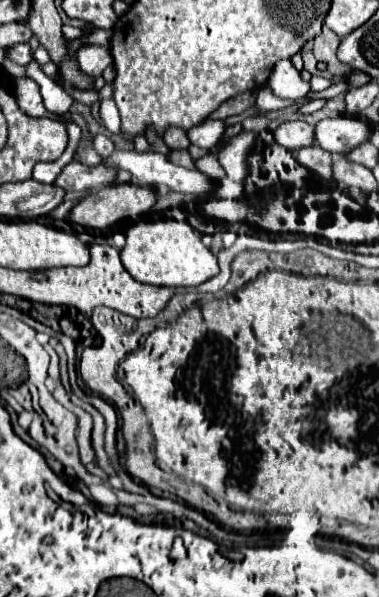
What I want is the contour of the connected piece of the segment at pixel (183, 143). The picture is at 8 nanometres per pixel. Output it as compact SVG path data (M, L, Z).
M173 127L173 129L167 129L165 131L165 137L163 137L165 145L171 147L171 149L187 149L189 147L189 139L187 139L187 133L179 127Z

